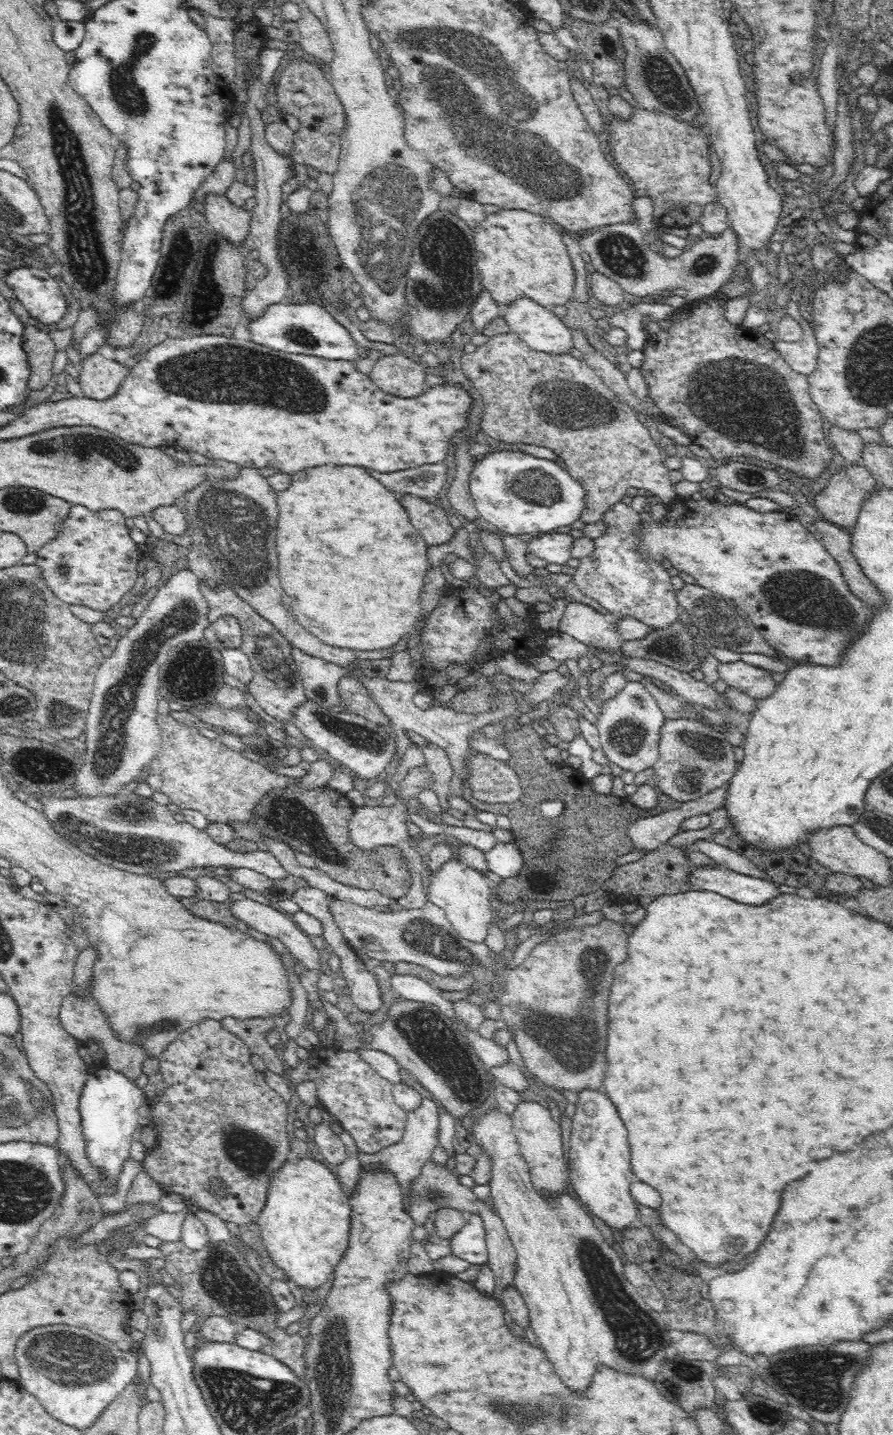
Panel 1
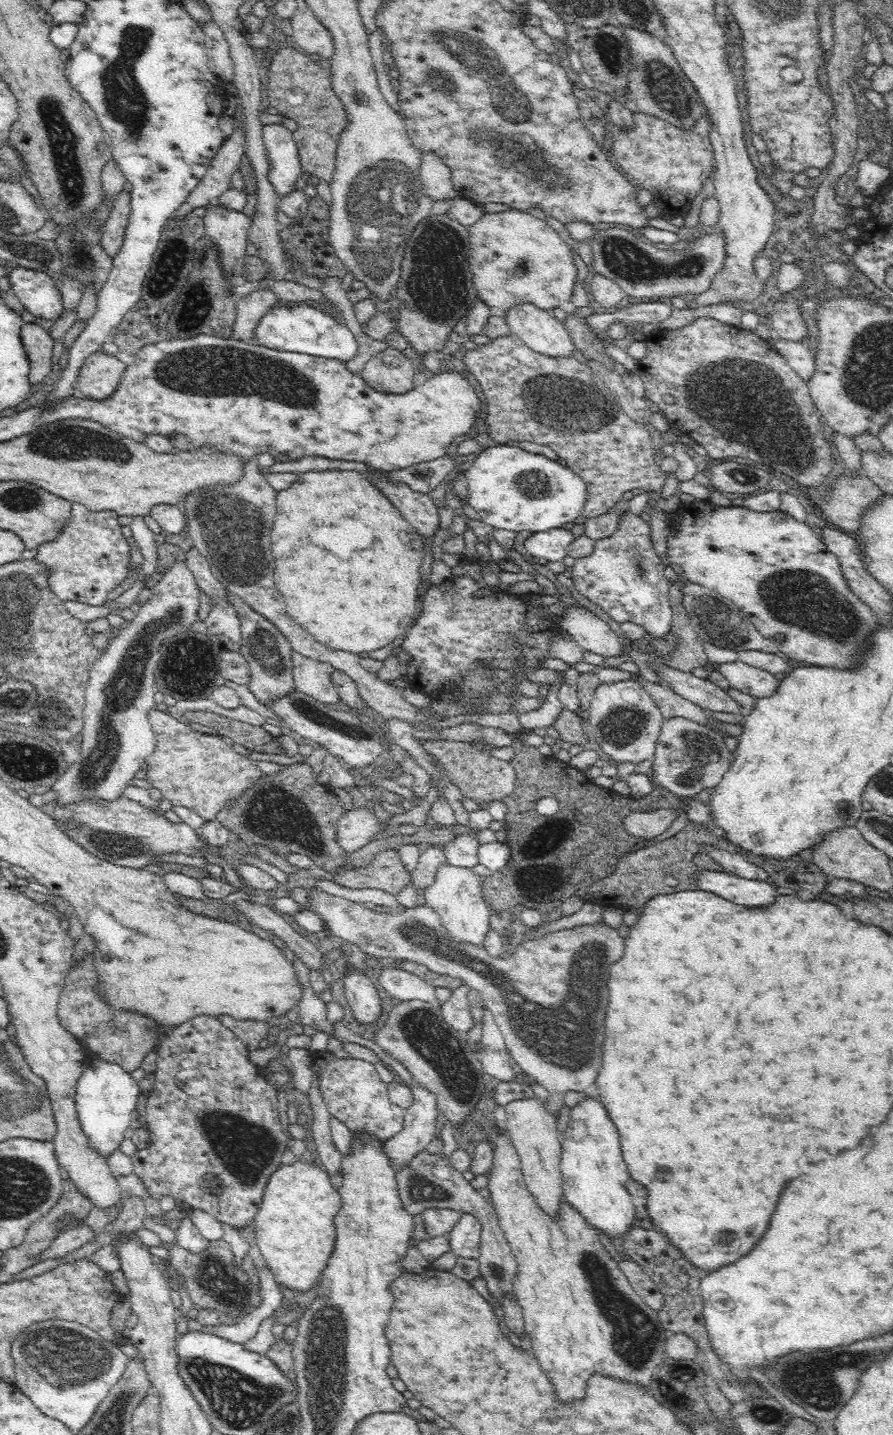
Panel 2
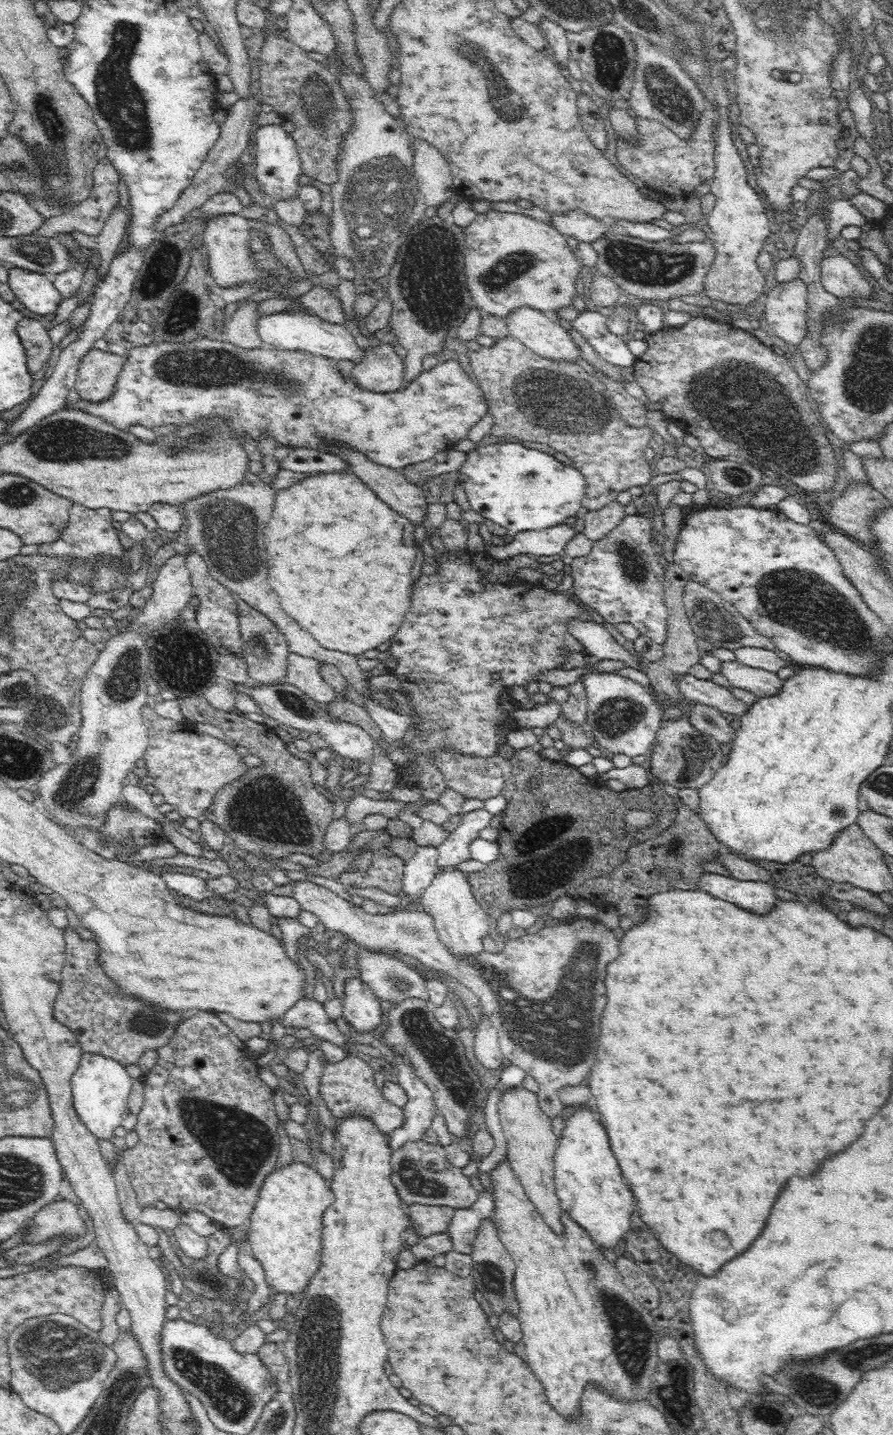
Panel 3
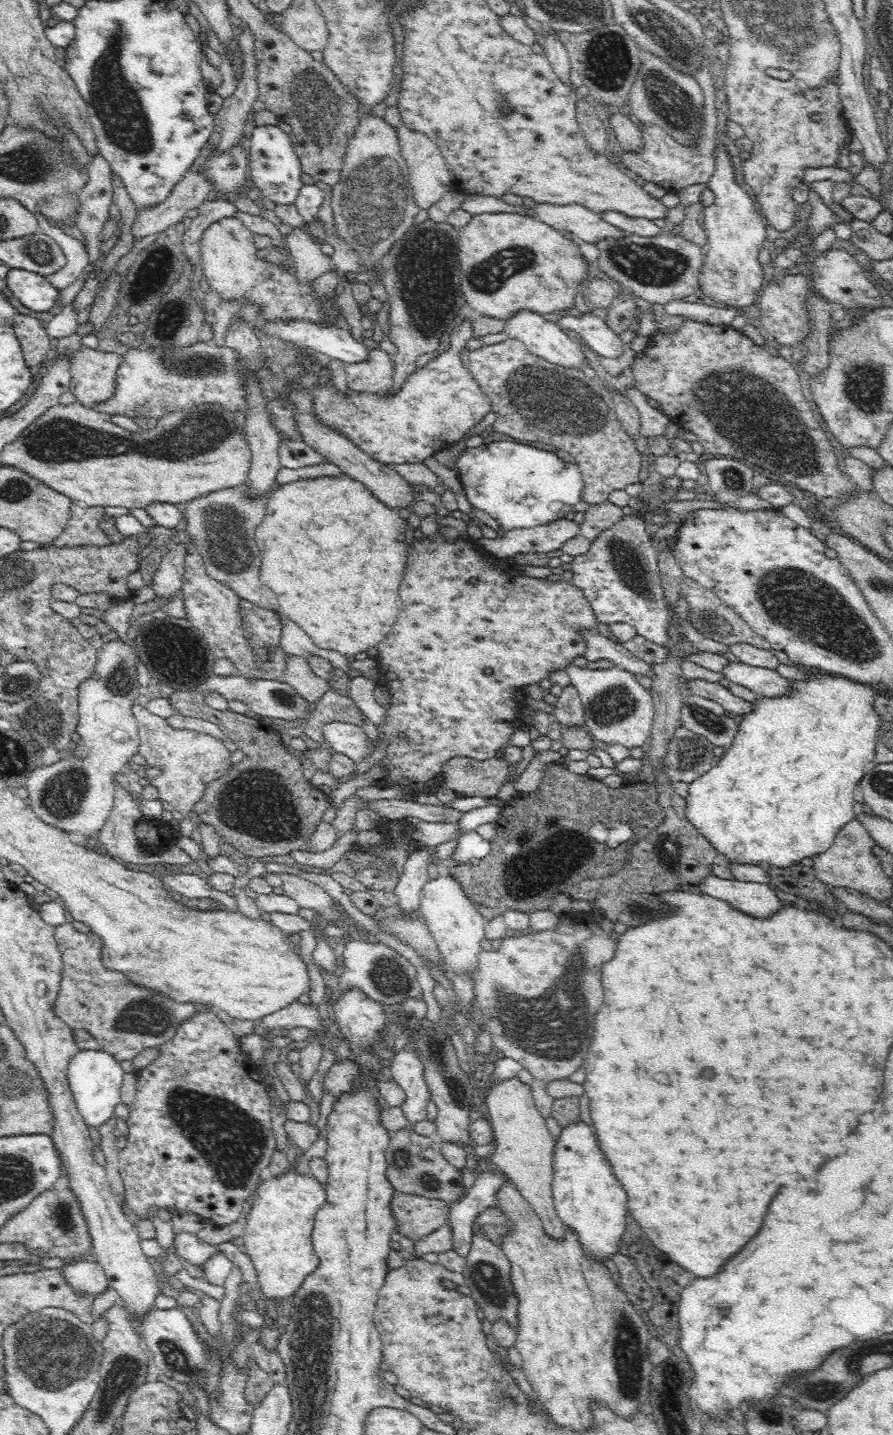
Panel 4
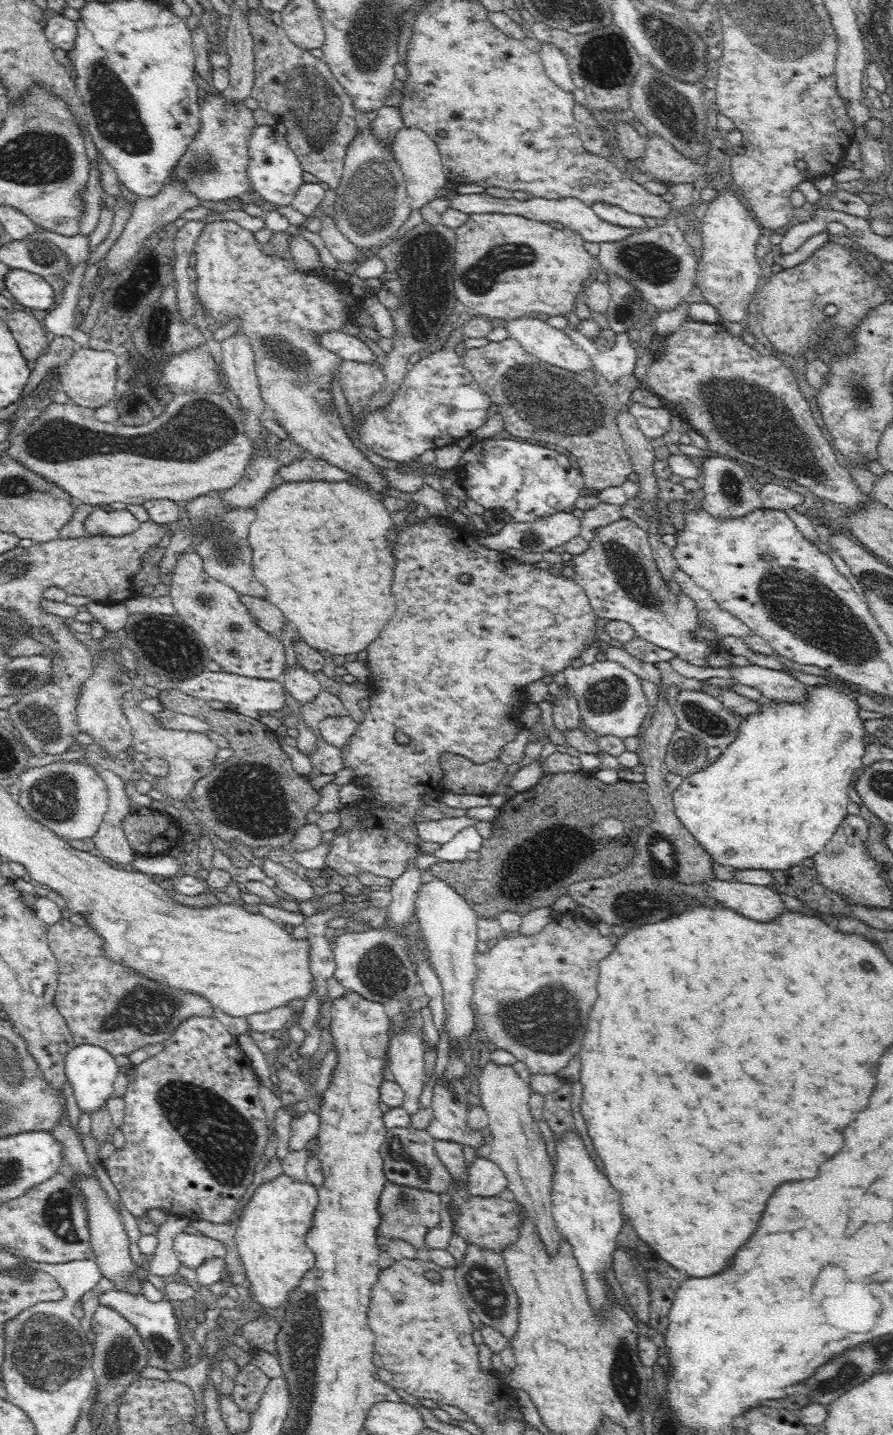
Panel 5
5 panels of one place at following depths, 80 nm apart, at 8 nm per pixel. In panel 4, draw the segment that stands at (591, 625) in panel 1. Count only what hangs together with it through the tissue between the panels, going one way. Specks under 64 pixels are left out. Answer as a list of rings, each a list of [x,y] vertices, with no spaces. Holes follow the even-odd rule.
[[[598,628],[588,629],[588,632],[583,632],[583,634],[587,644],[585,658],[588,661],[606,659],[619,667],[628,667],[629,671],[634,675],[645,675],[652,678],[653,671],[650,664],[645,664],[637,659],[628,649],[623,648],[619,642],[613,642],[604,634],[601,634]]]

